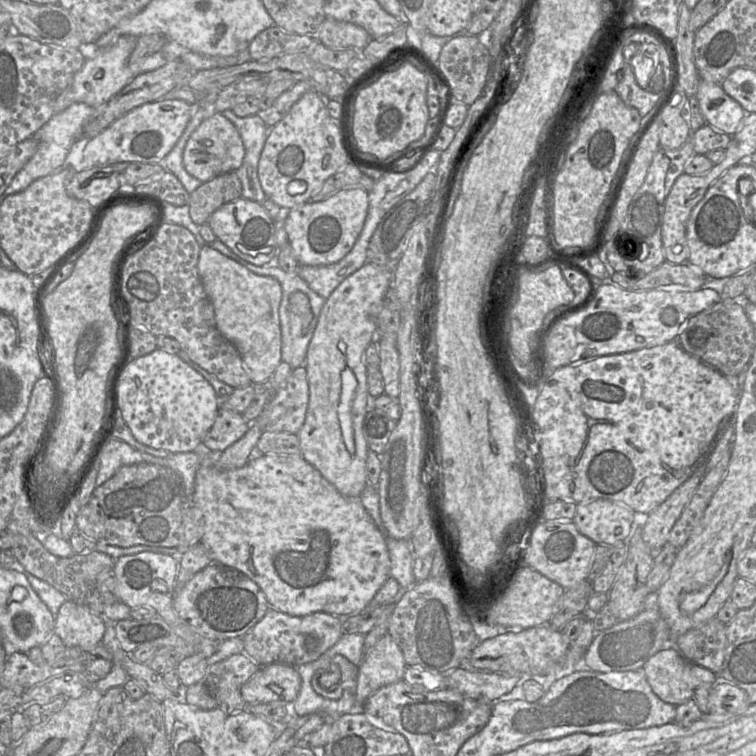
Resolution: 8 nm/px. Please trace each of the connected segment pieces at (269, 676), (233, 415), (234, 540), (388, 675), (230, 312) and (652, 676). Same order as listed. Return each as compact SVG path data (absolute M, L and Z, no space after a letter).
M273 663L260 669L242 686L241 695L247 704L294 702L301 688L296 668Z
M219 408L215 422L202 444L212 451L224 451L242 438L250 428L242 414Z
M264 454L235 470L221 470L213 464L214 460L215 458L205 458L198 468L191 498L191 506L195 507L195 519L201 526L201 544L209 552L214 563L234 568L246 575L262 590L270 609L290 616L303 617L316 612L324 612L338 617L347 617L350 614L359 614L369 605L390 576L390 556L383 534L377 528L359 498L343 496L302 455Z
M389 633L365 652L359 666L356 700L363 706L366 700L383 686L403 679L407 664L403 652Z
M209 245L201 248L198 272L215 313L216 326L223 338L235 346L242 357L251 384L262 384L282 362L279 307L282 287L273 277L261 276L221 254Z
M667 645L658 651L645 662L642 668L652 691L662 701L674 706L692 699L699 687L717 682L715 673L687 660L674 645Z

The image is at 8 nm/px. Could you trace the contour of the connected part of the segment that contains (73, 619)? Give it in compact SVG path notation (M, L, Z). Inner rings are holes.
M73 601L64 602L55 615L54 633L66 647L92 649L102 643L104 619Z

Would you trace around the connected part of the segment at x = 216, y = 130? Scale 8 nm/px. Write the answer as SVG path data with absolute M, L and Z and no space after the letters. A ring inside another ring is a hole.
M216 113L202 121L189 137L183 152L183 165L190 175L204 183L237 170L244 156L245 148L237 128L221 113Z

